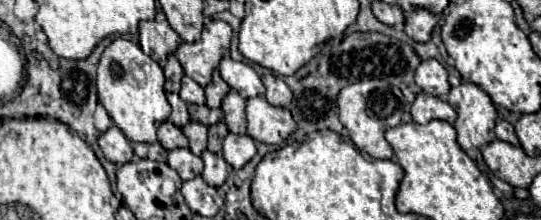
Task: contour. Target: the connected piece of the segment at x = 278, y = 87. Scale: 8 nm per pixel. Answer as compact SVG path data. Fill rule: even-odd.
M268 74L268 76L262 76L262 82L266 86L266 100L272 104L272 106L288 106L290 100L292 100L292 92L290 88L286 86L286 82L274 74Z

